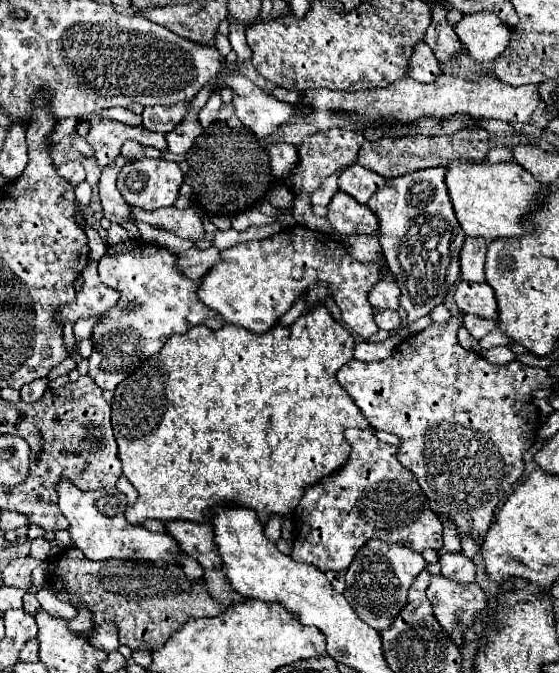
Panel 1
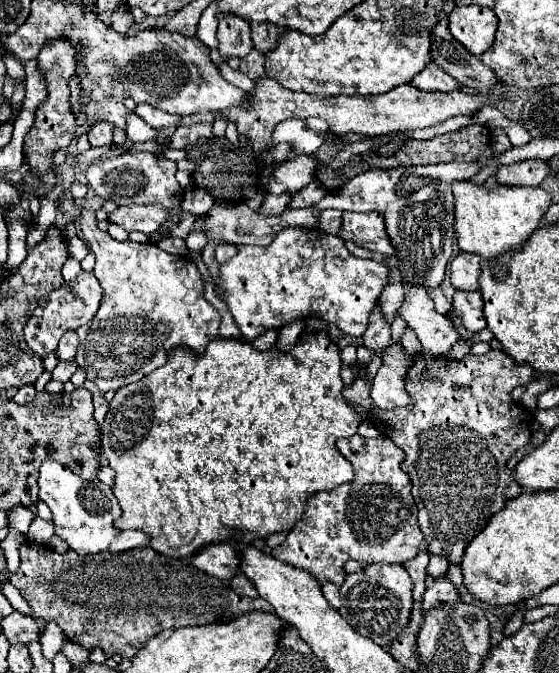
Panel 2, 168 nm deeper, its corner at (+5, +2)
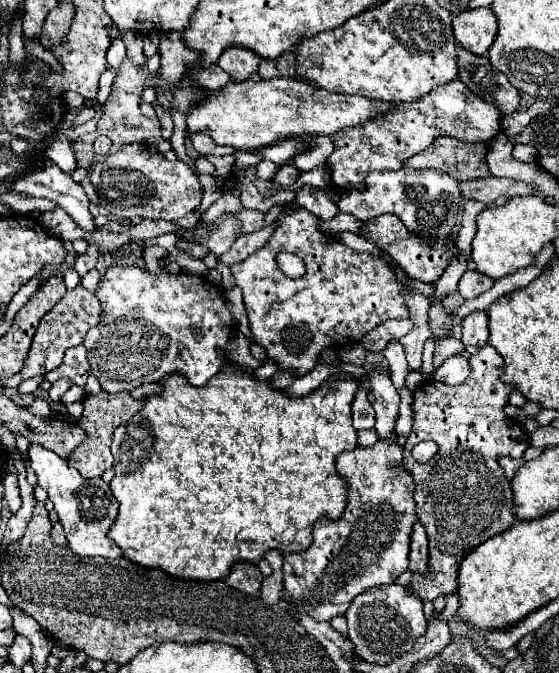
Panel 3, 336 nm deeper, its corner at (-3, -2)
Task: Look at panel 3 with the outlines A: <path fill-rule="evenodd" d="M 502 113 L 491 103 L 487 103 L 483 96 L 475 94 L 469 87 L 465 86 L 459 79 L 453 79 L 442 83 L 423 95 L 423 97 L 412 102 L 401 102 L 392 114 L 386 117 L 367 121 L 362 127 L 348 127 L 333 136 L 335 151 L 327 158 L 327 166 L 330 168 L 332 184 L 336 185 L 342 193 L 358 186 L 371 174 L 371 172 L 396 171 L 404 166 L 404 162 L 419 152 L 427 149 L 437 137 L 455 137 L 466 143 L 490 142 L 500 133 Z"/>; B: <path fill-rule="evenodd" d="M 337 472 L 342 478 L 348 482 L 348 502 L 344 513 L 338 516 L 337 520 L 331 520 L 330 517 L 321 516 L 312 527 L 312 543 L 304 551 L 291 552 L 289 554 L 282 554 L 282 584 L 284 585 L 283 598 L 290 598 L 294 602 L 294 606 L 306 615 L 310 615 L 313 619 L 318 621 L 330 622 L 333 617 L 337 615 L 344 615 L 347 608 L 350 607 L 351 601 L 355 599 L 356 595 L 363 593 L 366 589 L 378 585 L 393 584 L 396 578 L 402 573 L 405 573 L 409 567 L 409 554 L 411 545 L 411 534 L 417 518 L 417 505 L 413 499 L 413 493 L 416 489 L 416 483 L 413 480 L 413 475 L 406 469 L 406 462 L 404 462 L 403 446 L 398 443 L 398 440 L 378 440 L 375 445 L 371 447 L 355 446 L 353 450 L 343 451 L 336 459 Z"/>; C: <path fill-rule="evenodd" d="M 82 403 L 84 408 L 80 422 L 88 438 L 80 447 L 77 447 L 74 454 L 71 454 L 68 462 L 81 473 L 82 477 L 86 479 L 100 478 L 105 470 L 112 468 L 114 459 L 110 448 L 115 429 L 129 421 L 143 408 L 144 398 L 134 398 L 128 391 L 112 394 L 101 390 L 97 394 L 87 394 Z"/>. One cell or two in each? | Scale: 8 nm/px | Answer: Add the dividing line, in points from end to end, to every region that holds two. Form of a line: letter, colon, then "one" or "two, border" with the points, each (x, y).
A: one
B: one
C: one

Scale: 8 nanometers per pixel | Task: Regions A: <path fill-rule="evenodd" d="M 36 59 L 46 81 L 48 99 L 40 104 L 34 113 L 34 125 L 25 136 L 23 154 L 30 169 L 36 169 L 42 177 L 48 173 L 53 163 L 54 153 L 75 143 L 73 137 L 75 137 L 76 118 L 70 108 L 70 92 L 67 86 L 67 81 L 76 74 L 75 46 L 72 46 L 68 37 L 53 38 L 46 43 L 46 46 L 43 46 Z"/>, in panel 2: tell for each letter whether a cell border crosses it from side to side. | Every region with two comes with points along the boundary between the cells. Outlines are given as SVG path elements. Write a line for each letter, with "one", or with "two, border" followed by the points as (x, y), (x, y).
A: one

